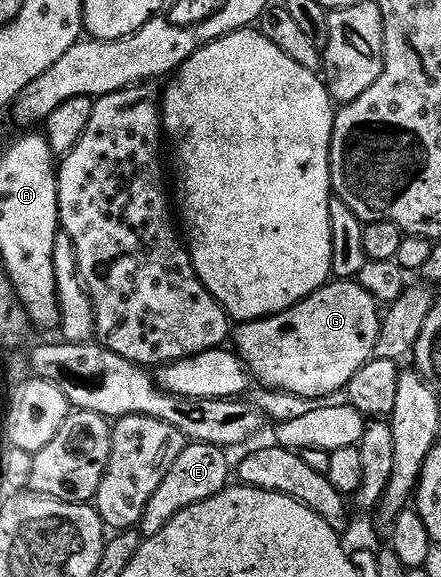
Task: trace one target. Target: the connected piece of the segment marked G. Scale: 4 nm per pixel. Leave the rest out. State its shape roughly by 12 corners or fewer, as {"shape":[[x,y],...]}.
{"shape":[[334,279],[231,344],[262,389],[323,399],[374,359],[381,318]]}

